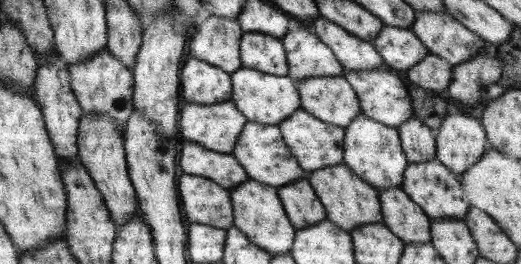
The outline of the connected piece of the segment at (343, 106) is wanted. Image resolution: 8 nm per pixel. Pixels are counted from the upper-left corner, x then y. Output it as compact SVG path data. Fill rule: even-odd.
M342 76L295 81L300 108L320 122L344 129L360 113L356 94Z

